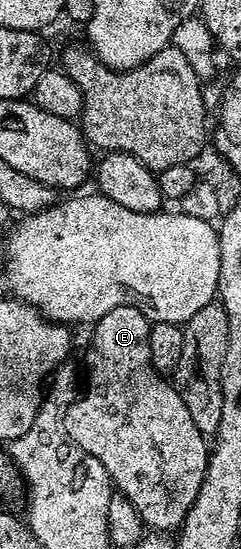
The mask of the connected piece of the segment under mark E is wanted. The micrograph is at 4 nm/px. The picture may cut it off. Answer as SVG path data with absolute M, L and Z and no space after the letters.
M135 305L112 307L108 315L94 322L94 334L86 349L84 392L66 408L64 427L72 444L104 463L111 486L136 507L143 526L150 528L151 525L154 531L174 531L181 526L200 495L200 485L206 478L208 441L196 423L192 423L192 415L188 415L188 407L184 407L184 399L180 399L177 388L152 367L148 355L151 324L150 318Z

